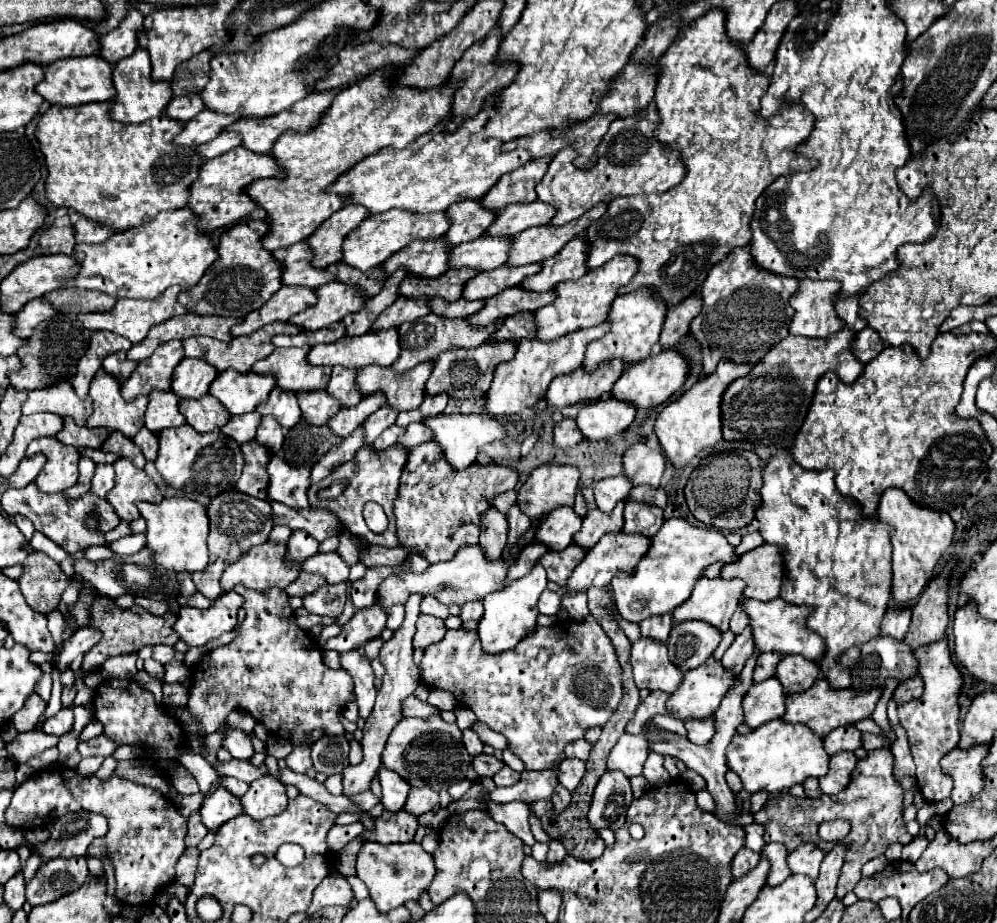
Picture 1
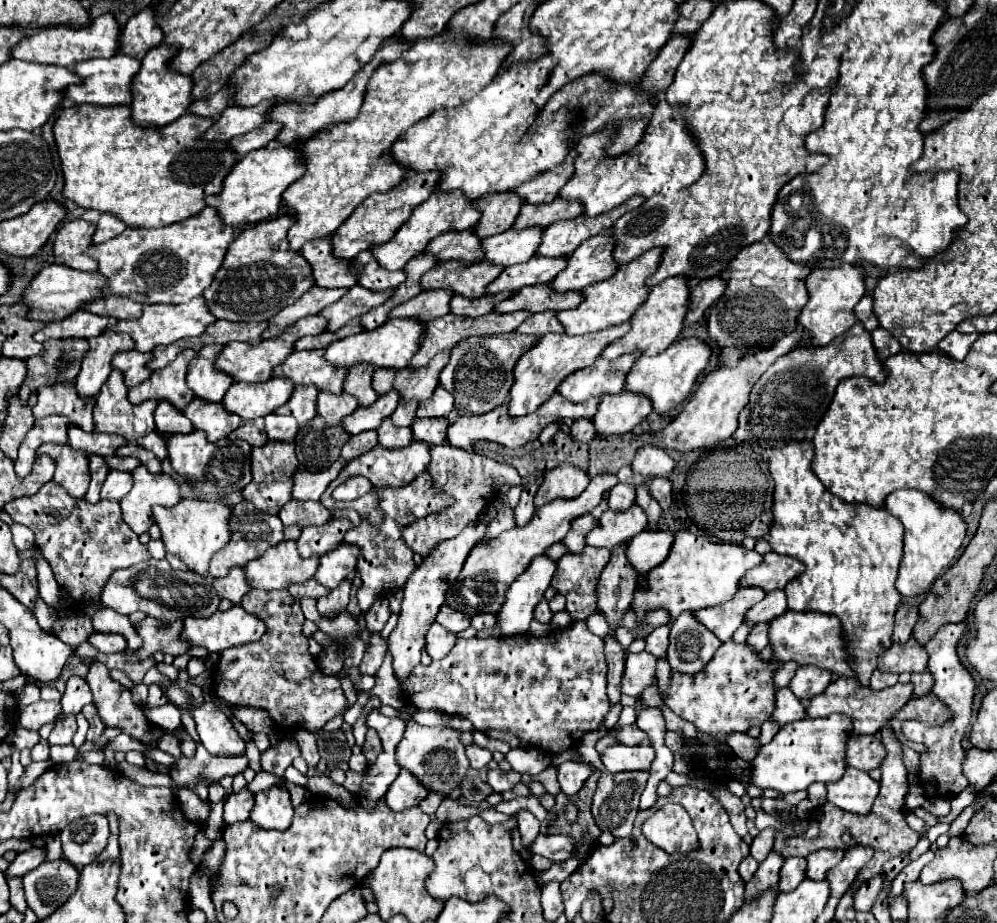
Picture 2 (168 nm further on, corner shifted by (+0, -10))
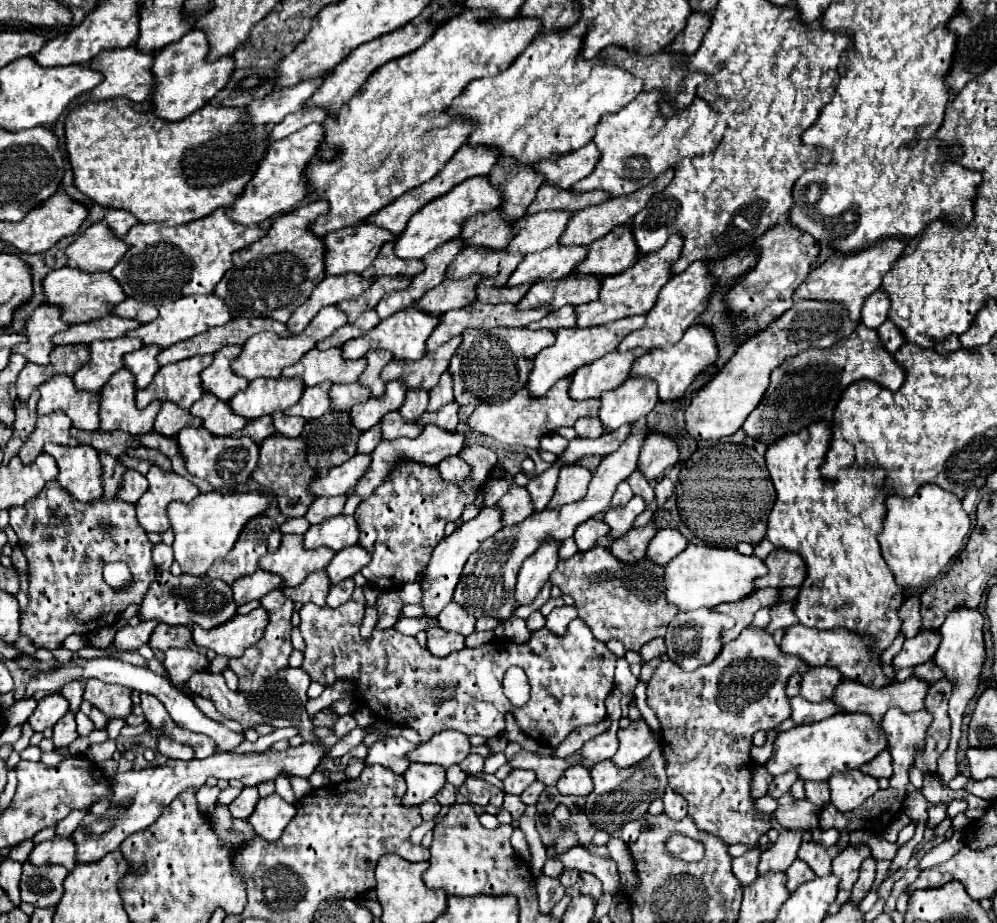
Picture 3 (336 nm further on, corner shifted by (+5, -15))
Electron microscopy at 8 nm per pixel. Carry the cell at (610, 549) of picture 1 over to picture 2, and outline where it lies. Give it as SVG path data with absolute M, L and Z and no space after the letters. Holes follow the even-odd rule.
M639 532L625 544L627 562L637 574L647 574L647 570L655 568L659 562L663 562L663 558L667 558L671 538L673 534L669 532Z

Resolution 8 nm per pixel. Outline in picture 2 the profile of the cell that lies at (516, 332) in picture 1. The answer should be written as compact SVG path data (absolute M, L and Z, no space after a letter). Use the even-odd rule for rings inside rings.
M539 312L539 314L531 314L515 332L533 334L533 336L541 338L549 332L563 332L563 326L559 326L559 322L555 322L555 312Z

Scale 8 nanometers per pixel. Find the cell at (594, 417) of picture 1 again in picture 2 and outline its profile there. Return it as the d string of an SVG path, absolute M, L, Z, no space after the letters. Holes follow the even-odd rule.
M625 390L617 396L603 396L593 416L593 426L599 436L619 436L639 426L651 412L651 402L639 398L639 394L627 394Z

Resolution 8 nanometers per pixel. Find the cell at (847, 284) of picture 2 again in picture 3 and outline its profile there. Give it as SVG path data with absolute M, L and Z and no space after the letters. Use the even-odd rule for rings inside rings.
M892 237L892 239L886 239L886 241L880 241L880 243L872 245L868 249L862 249L860 253L854 253L850 257L836 259L836 261L826 261L820 267L810 271L806 281L796 289L796 295L800 295L804 299L838 301L850 311L850 319L858 321L866 297L870 297L882 285L882 277L890 271L890 267L904 253L904 249L906 249L906 241Z

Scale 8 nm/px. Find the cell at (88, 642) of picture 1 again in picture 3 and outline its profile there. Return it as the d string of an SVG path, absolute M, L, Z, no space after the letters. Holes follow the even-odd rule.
M140 621L136 627L122 627L118 633L116 633L116 639L114 639L114 645L118 649L124 649L124 651L136 651L140 645L148 643L150 639L150 633L154 631L154 627L158 625L158 621Z

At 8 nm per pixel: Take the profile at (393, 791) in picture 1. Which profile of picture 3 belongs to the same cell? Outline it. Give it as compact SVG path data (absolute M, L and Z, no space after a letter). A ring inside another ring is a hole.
M412 763L404 773L408 791L404 795L406 807L422 805L424 801L432 799L446 783L444 769L432 763Z

